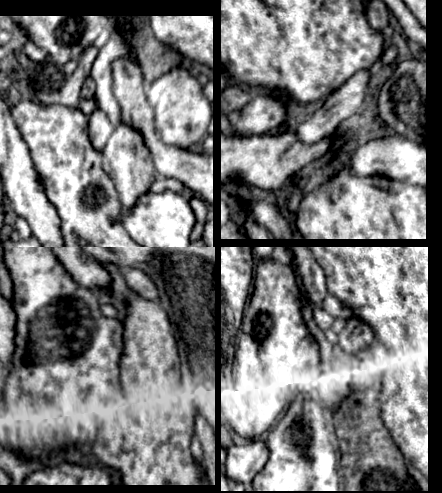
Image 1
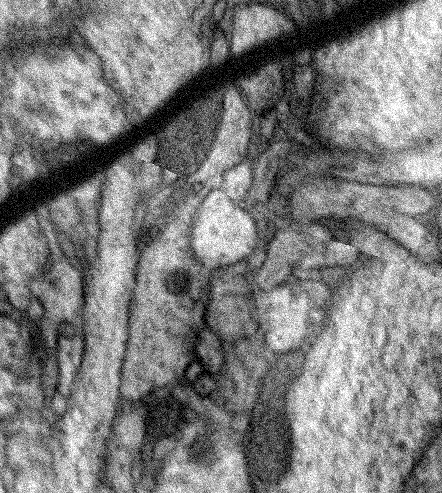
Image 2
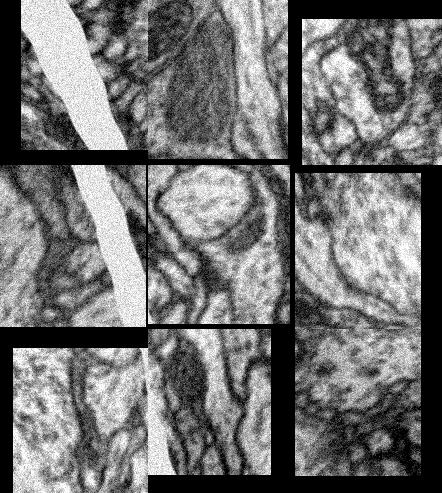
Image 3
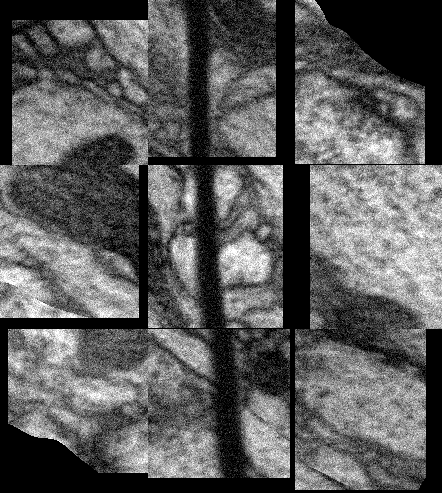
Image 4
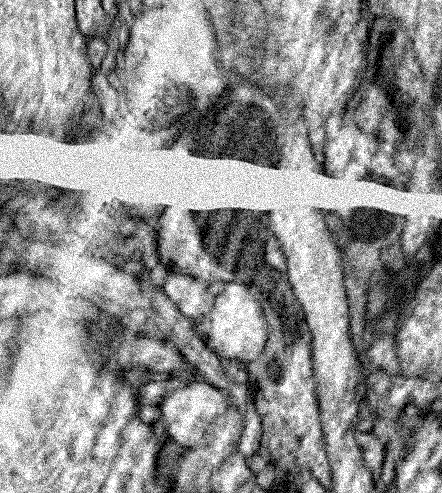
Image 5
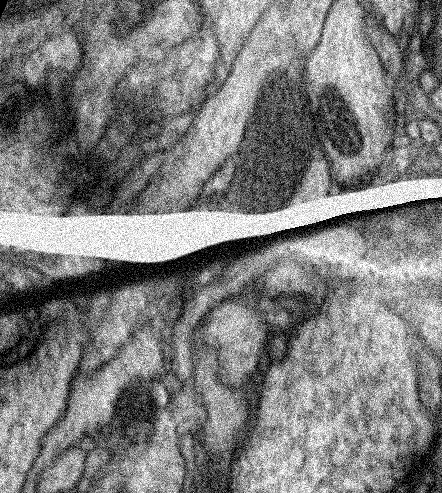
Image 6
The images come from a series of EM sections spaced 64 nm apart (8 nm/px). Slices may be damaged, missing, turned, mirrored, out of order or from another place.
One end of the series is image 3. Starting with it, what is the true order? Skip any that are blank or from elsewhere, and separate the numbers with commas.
3, 6, 5, 4, 2, 1

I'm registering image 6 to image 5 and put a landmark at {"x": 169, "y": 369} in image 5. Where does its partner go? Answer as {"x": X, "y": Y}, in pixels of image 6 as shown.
{"x": 279, "y": 288}

